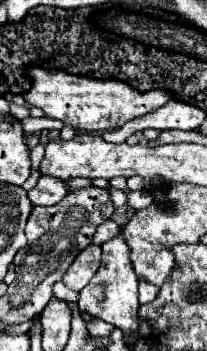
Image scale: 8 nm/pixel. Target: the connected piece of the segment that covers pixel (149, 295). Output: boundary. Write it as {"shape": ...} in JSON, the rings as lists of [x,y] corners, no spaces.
{"shape":[[[140,280],[140,302],[152,302],[158,294],[158,286],[146,282],[146,280]]]}

